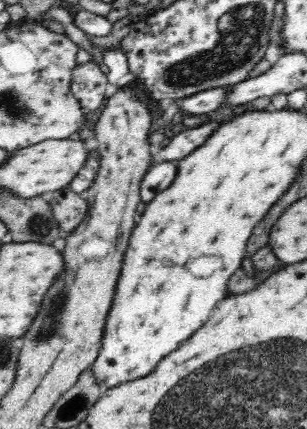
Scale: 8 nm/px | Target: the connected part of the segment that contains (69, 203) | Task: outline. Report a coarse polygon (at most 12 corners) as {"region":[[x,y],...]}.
{"region":[[69,186],[45,196],[65,235],[86,218],[88,202]]}

